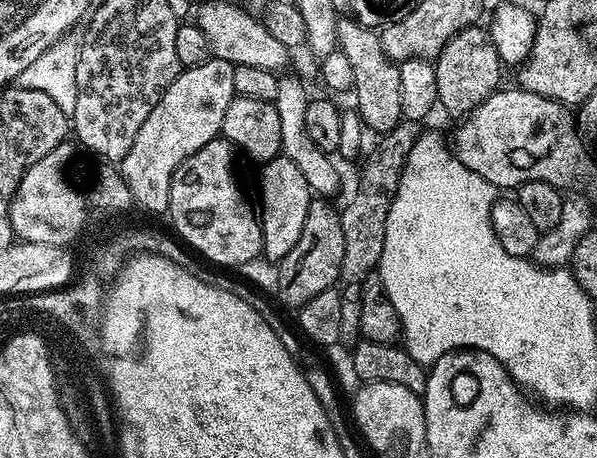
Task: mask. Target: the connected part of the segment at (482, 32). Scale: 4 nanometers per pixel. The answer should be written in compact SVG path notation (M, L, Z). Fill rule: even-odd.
M472 27L462 29L434 58L435 74L437 75L438 104L444 105L451 113L466 115L476 109L487 96L500 88L499 67L501 60L497 47L490 39L486 28Z

